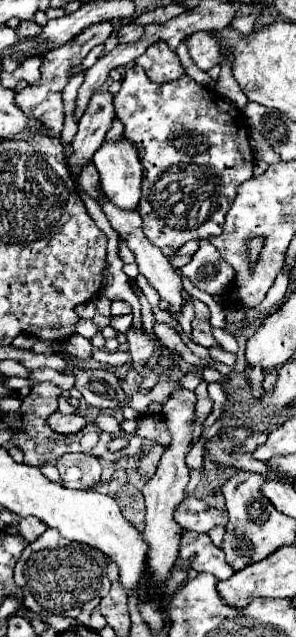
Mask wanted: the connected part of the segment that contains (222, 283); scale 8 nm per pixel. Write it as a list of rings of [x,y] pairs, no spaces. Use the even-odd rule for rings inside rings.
[[[207,240],[199,242],[199,250],[193,260],[181,268],[181,274],[207,294],[219,294],[235,278],[235,272],[219,258],[219,252]]]

